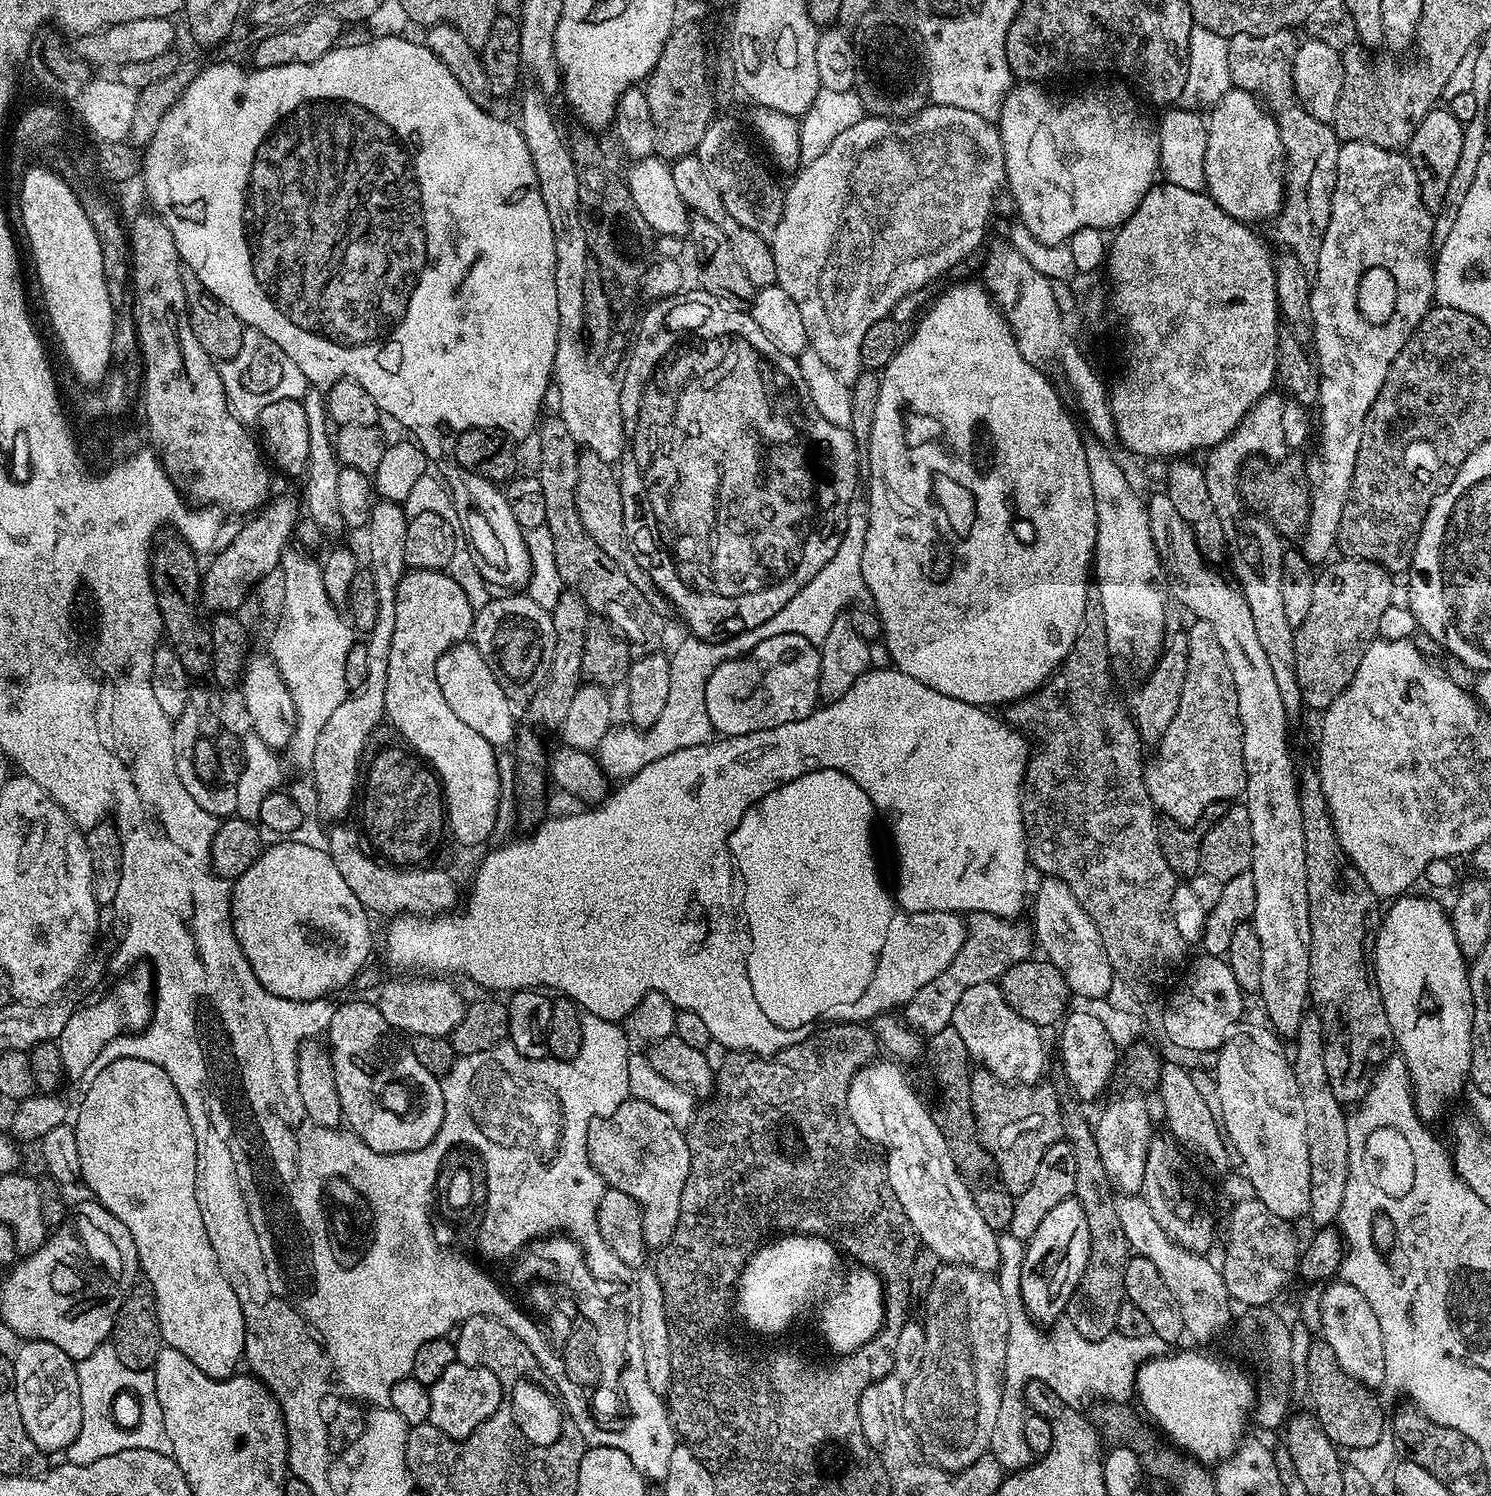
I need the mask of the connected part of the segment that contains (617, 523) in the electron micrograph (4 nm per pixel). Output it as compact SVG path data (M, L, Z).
M587 450L581 451L578 458L576 505L578 514L582 518L582 526L586 526L586 534L590 534L590 538L594 538L594 542L598 542L598 546L602 546L604 553L609 558L614 558L614 562L618 562L618 566L622 566L622 570L626 570L626 578L630 578L630 582L634 582L634 586L638 586L638 590L642 590L642 598L646 598L646 602L650 602L650 606L654 606L656 613L661 618L667 617L667 612L670 612L668 599L656 589L655 582L648 577L646 570L642 570L642 566L638 566L628 545L622 518L622 490L617 469L609 461L598 458L598 454Z

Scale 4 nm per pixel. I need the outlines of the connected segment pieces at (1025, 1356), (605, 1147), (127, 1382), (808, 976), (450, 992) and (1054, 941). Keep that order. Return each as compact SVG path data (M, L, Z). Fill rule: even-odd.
M1010 1232L1001 1233L997 1240L1000 1265L996 1277L1001 1287L1002 1298L1005 1299L1007 1322L1010 1327L1006 1336L1002 1402L999 1403L994 1434L990 1438L990 1455L998 1458L998 1462L1006 1470L1019 1470L1027 1468L1034 1460L1023 1430L1026 1419L1024 1388L1029 1381L1041 1381L1069 1406L1082 1404L1082 1401L1091 1395L1106 1396L1105 1399L1124 1402L1131 1393L1135 1393L1138 1384L1137 1368L1153 1356L1165 1355L1166 1345L1162 1338L1154 1335L1131 1338L1118 1331L1098 1340L1084 1338L1067 1320L1057 1321L1048 1330L1048 1334L1042 1332L1044 1330L1031 1319L1021 1294L1025 1243L1014 1238Z
M624 1100L618 1110L597 1116L588 1127L588 1157L605 1185L630 1194L644 1212L642 1232L649 1249L659 1250L670 1242L678 1226L682 1190L690 1174L690 1150L685 1129L679 1128L650 1102Z
M105 1342L84 1360L76 1364L78 1386L82 1398L82 1424L78 1430L78 1438L66 1450L66 1460L70 1464L89 1464L98 1462L98 1458L106 1458L110 1454L118 1454L118 1450L127 1448L152 1448L156 1452L170 1449L170 1438L166 1438L166 1426L162 1422L162 1406L150 1406L150 1420L138 1420L138 1426L123 1428L114 1422L112 1406L117 1403L120 1391L132 1393L136 1380L142 1378L142 1370L128 1368L118 1358L116 1347Z
M819 768L813 772L802 774L802 778L794 778L785 781L780 788L773 788L769 791L766 799L752 800L752 812L748 812L748 820L744 820L744 824L740 824L740 838L750 838L756 836L759 832L764 832L764 861L761 862L760 868L740 868L740 873L744 879L744 917L748 919L748 973L750 974L750 986L754 986L754 998L758 998L758 1002L762 1006L766 1018L775 1020L778 1026L783 1028L808 1028L817 1022L843 1022L846 1024L858 1024L861 1022L871 1022L878 1016L891 1013L893 1010L903 1009L904 1005L910 1002L910 998L914 998L914 994L918 994L918 990L922 990L922 986L926 986L926 982L934 982L934 978L938 978L938 974L942 974L950 966L950 962L954 962L954 958L958 954L958 950L962 950L962 942L964 941L964 933L966 924L957 913L954 912L907 912L896 903L893 893L884 889L884 880L880 877L880 868L876 865L876 852L872 849L872 819L877 819L878 813L876 807L870 802L870 798L866 794L866 790L862 790L862 786L858 786L858 782L854 782L854 778L850 778L845 772L839 772L833 768Z
M408 978L412 980L388 980L380 988L378 1007L382 1018L397 1033L412 1036L451 1037L454 1026L462 1022L466 1007L463 1000L444 978Z
M1054 876L1041 879L1036 888L1036 901L1031 901L1034 940L1048 963L1053 964L1066 978L1069 993L1085 996L1088 1000L1103 1001L1114 977L1110 958L1103 949L1102 937L1086 910L1071 893L1070 886Z

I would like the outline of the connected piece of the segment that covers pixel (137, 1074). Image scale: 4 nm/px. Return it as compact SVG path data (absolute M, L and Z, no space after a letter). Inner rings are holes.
M118 1058L118 1062L110 1062L83 1089L84 1097L80 1100L80 1109L74 1112L74 1127L78 1144L78 1158L80 1159L80 1180L88 1183L88 1188L96 1203L101 1204L114 1218L118 1218L130 1230L130 1238L134 1238L134 1246L138 1250L140 1271L143 1279L154 1290L156 1295L156 1313L160 1323L160 1339L165 1345L179 1350L206 1374L215 1380L227 1380L237 1375L239 1364L242 1364L244 1354L244 1315L242 1306L238 1302L238 1294L234 1294L234 1286L222 1274L222 1266L218 1262L218 1254L214 1254L214 1246L210 1246L210 1238L206 1234L206 1226L202 1223L202 1210L198 1210L196 1197L196 1163L198 1162L198 1146L194 1142L194 1126L190 1126L190 1114L186 1114L186 1106L182 1106L182 1098L178 1090L174 1090L174 1082L162 1070L162 1066L154 1066L154 1062L146 1062L142 1058Z

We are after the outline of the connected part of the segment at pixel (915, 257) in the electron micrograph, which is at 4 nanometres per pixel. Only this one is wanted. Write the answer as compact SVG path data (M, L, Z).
M929 103L917 116L909 116L902 120L890 120L882 116L865 115L862 120L855 122L830 143L814 162L804 164L795 173L792 185L784 188L784 205L782 216L770 235L770 247L774 254L776 267L776 283L798 306L802 312L802 323L806 326L806 334L810 351L818 354L843 384L851 385L862 371L862 337L866 329L874 326L874 322L885 319L888 312L903 296L916 292L927 286L931 280L944 276L955 264L960 264L984 238L988 228L988 219L992 216L995 206L996 191L1003 189L1006 184L1004 174L1004 147L1000 137L1000 129L993 121L982 118L982 114L974 114L974 110L958 110L954 106L942 106Z

